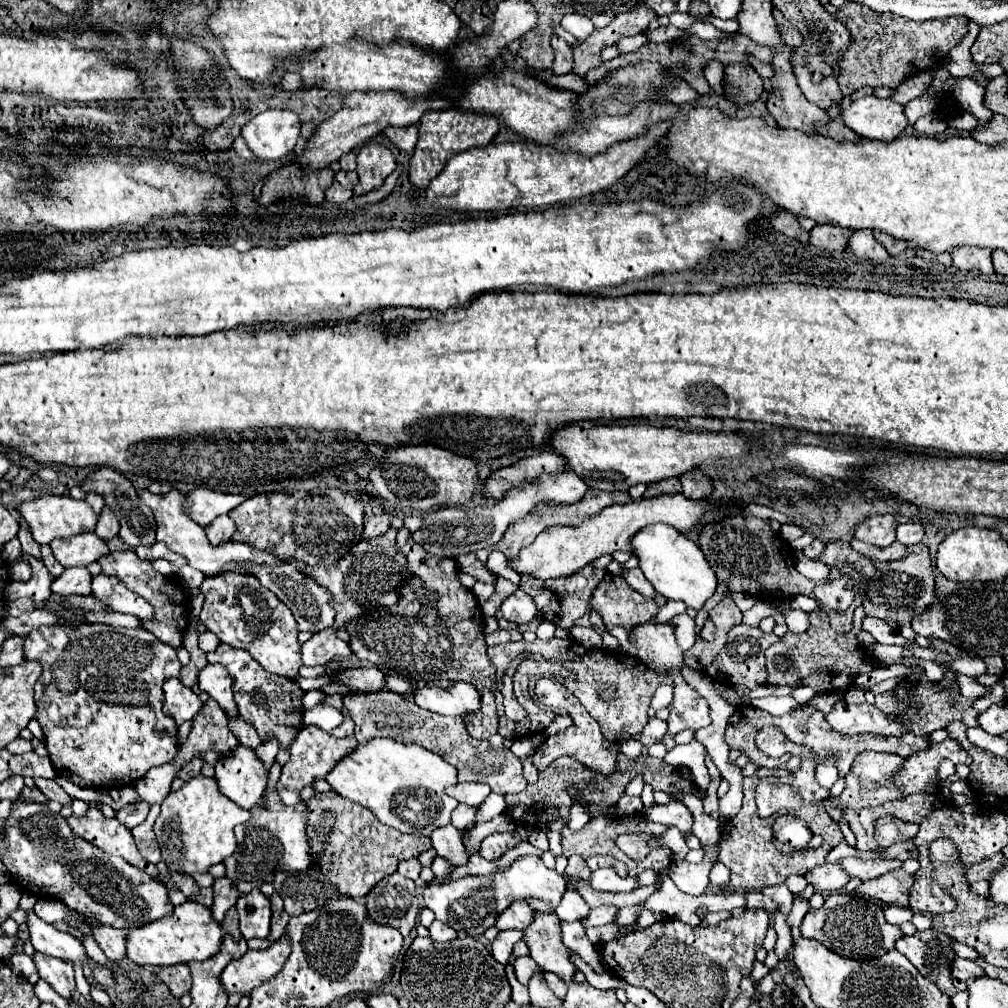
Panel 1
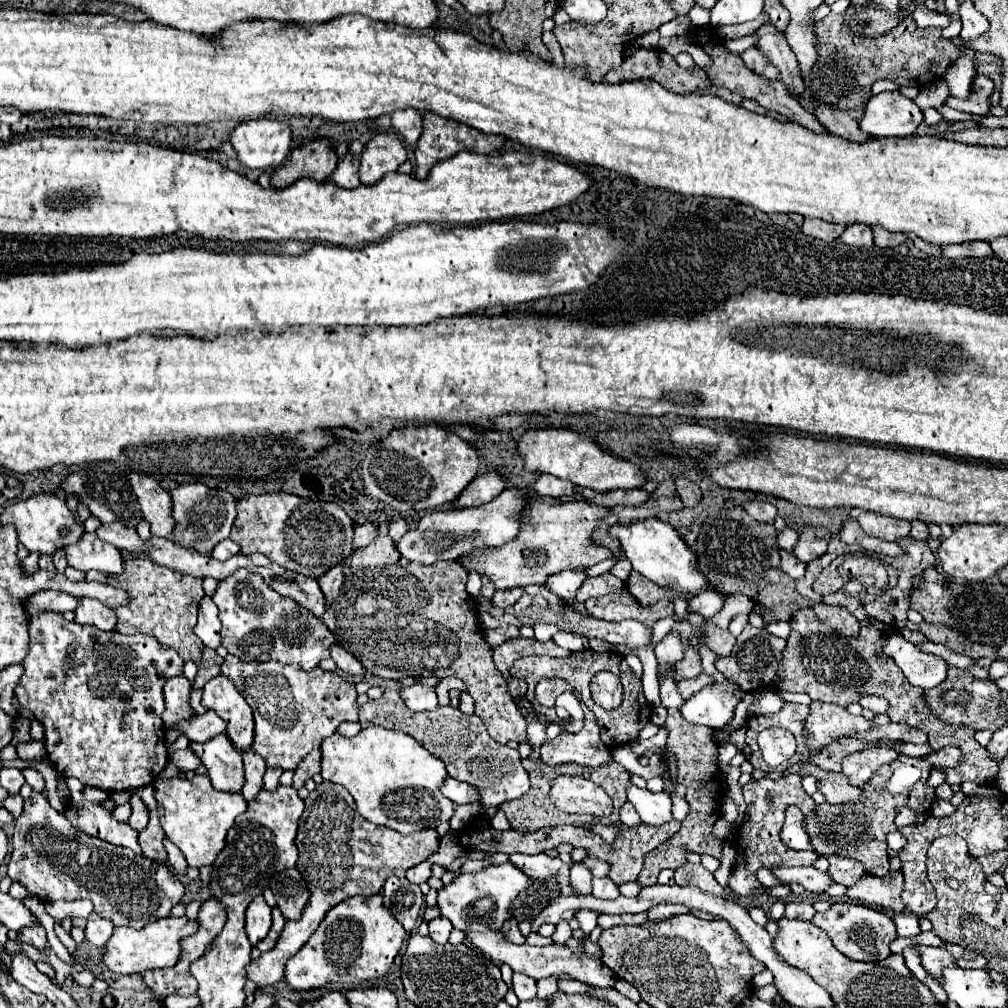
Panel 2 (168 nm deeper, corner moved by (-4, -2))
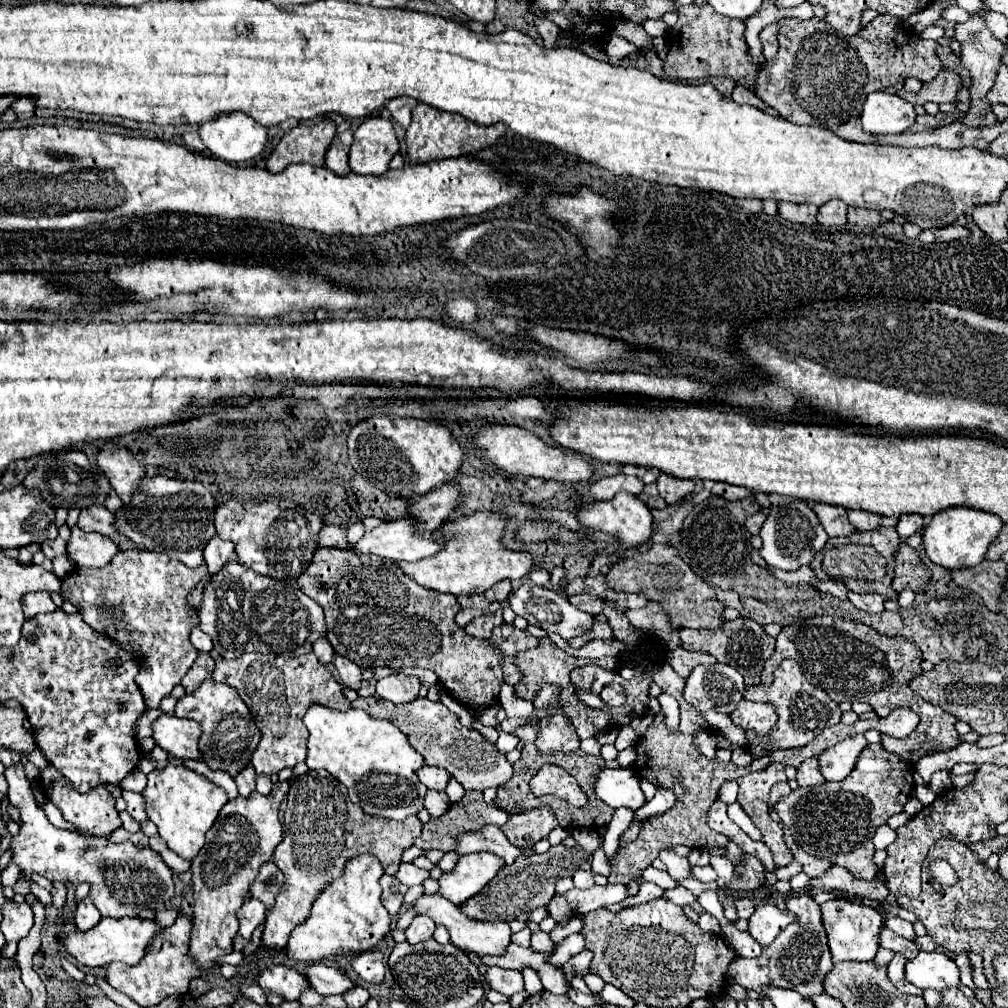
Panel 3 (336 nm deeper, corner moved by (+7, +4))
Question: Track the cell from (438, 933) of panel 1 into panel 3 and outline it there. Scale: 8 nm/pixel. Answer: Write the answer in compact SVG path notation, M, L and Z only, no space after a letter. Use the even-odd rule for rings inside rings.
M415 916L411 926L405 930L405 936L409 944L417 944L431 938L433 932L435 932L435 924L433 920L429 920L429 916Z

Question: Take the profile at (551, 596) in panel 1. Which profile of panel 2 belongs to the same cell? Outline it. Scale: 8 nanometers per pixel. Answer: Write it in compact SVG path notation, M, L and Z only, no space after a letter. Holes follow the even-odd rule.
M610 572L596 576L596 578L586 578L584 584L578 588L578 602L588 600L590 596L604 596L604 594L620 594L624 592L624 582L612 576Z

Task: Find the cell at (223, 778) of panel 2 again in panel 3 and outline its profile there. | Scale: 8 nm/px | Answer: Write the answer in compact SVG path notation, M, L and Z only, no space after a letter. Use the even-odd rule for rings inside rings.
M163 714L161 718L157 718L153 722L153 740L155 740L155 744L161 746L171 756L177 756L177 758L183 758L183 760L203 762L201 760L201 750L197 748L199 736L201 736L201 726L197 722L193 722L193 720L181 720L175 714Z

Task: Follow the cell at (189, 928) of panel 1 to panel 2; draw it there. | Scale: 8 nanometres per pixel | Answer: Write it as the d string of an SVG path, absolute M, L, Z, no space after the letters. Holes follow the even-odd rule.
M186 916L180 918L160 918L150 922L142 930L132 928L114 928L108 944L102 950L102 962L110 972L116 974L140 974L144 970L154 968L170 968L180 958L180 938L196 932L196 920L188 920Z

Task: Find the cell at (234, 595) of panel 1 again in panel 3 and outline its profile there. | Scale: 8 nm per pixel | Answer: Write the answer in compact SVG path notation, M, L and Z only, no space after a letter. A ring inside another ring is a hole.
M239 562L225 564L225 568L211 578L211 582L205 586L203 600L217 600L215 612L207 614L207 616L203 612L203 602L201 602L199 628L211 636L215 650L223 658L237 658L243 652L257 652L263 648L267 648L269 654L275 654L275 656L303 656L305 652L311 652L313 644L327 634L323 608L319 604L315 604L309 596L305 596L293 584L289 584L289 582L285 584L283 580L275 580L275 578L257 574Z

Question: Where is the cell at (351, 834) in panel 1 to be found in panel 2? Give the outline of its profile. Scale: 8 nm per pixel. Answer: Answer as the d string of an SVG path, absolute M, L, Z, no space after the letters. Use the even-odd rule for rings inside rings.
M318 784L308 794L304 804L306 808L300 816L296 834L296 868L308 882L310 900L298 920L286 922L276 946L246 966L246 978L256 982L258 986L272 986L284 978L286 962L308 942L326 912L342 898L350 898L356 894L372 896L382 890L384 882L390 876L404 878L408 868L424 862L438 850L440 836L434 828L424 828L420 832L404 836L388 826L376 826L360 816L352 794L340 784Z

